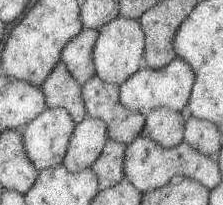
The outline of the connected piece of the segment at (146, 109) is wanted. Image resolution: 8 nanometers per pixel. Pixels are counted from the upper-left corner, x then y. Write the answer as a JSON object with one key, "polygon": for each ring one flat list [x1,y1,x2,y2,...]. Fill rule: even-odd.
{"polygon":[[174,58,162,69,152,69,145,65,136,75,132,75,126,83,121,85,121,102,124,107,150,115,154,109,166,108,168,111,181,111,188,101,190,87,192,87,192,70,189,63,180,58]]}

